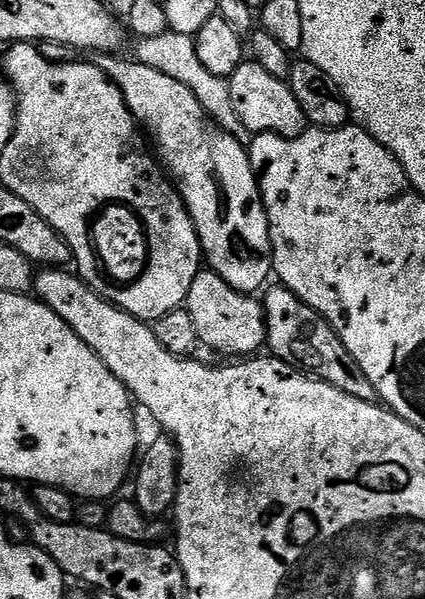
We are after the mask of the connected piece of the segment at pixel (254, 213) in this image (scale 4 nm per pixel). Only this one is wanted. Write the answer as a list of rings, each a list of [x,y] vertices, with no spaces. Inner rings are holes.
[[[94,52],[91,53],[90,62],[108,75],[111,84],[118,86],[126,106],[132,112],[133,120],[143,131],[145,128],[149,138],[160,147],[159,159],[162,164],[164,159],[163,167],[169,168],[167,171],[183,198],[184,205],[188,207],[189,214],[192,215],[207,267],[217,272],[234,290],[249,294],[259,293],[269,283],[268,276],[270,280],[273,275],[272,239],[264,199],[260,193],[260,181],[256,179],[256,172],[251,166],[249,149],[220,128],[198,98],[177,79],[162,74],[161,70],[140,64],[135,58],[123,60],[122,57],[123,55],[110,52]]]

